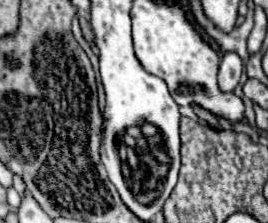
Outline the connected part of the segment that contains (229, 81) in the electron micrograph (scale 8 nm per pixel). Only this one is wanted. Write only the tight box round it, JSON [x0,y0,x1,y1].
[219,53,243,91]

